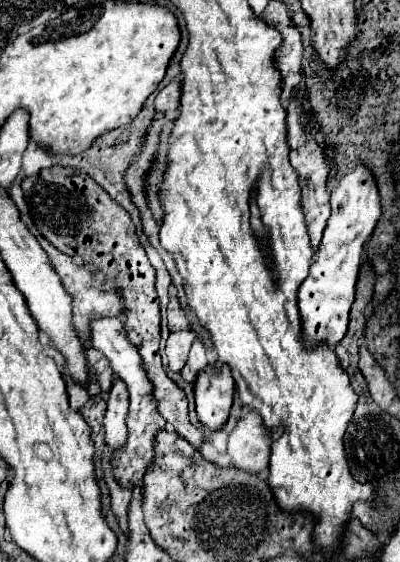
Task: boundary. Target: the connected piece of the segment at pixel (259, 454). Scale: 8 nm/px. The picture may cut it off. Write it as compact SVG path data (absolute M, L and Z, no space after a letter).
M247 411L239 419L233 433L229 435L227 453L233 461L233 467L259 475L263 469L267 469L269 455L271 455L271 443L279 439L281 433L283 429L269 431L263 425L263 419L259 417L259 413Z

